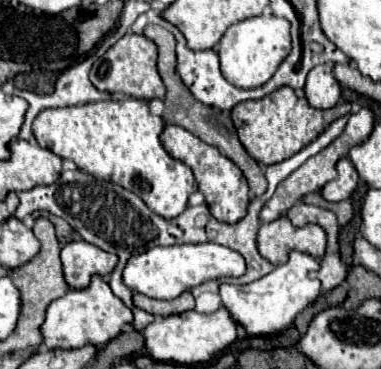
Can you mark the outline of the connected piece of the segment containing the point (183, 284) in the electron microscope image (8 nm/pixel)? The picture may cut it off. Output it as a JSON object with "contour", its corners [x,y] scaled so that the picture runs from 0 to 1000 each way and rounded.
{"contour":[[[538,656],[538,661],[459,661],[459,667],[417,667],[417,672],[396,672],[365,694],[349,694],[333,710],[333,726],[323,737],[323,764],[349,786],[349,791],[370,791],[391,808],[412,808],[412,813],[454,813],[465,802],[475,802],[480,791],[528,775],[543,759],[570,759],[570,753],[591,753],[591,748],[638,748],[648,737],[643,705],[627,683],[580,667],[580,661],[559,661],[559,656]]]}

